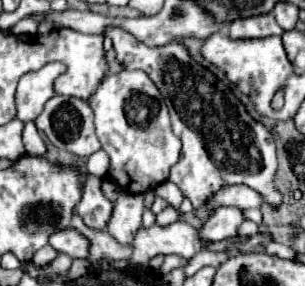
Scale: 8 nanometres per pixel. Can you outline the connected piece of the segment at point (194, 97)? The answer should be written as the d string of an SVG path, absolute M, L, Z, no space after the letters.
M108 29L106 35L114 41L118 63L124 69L144 71L160 89L170 111L172 131L182 141L180 159L170 169L168 179L180 187L194 207L202 205L216 189L240 183L260 193L262 201L274 205L274 209L282 205L282 193L274 185L278 167L274 137L246 111L230 87L194 61L184 43L172 41L160 47L148 47L122 29Z

